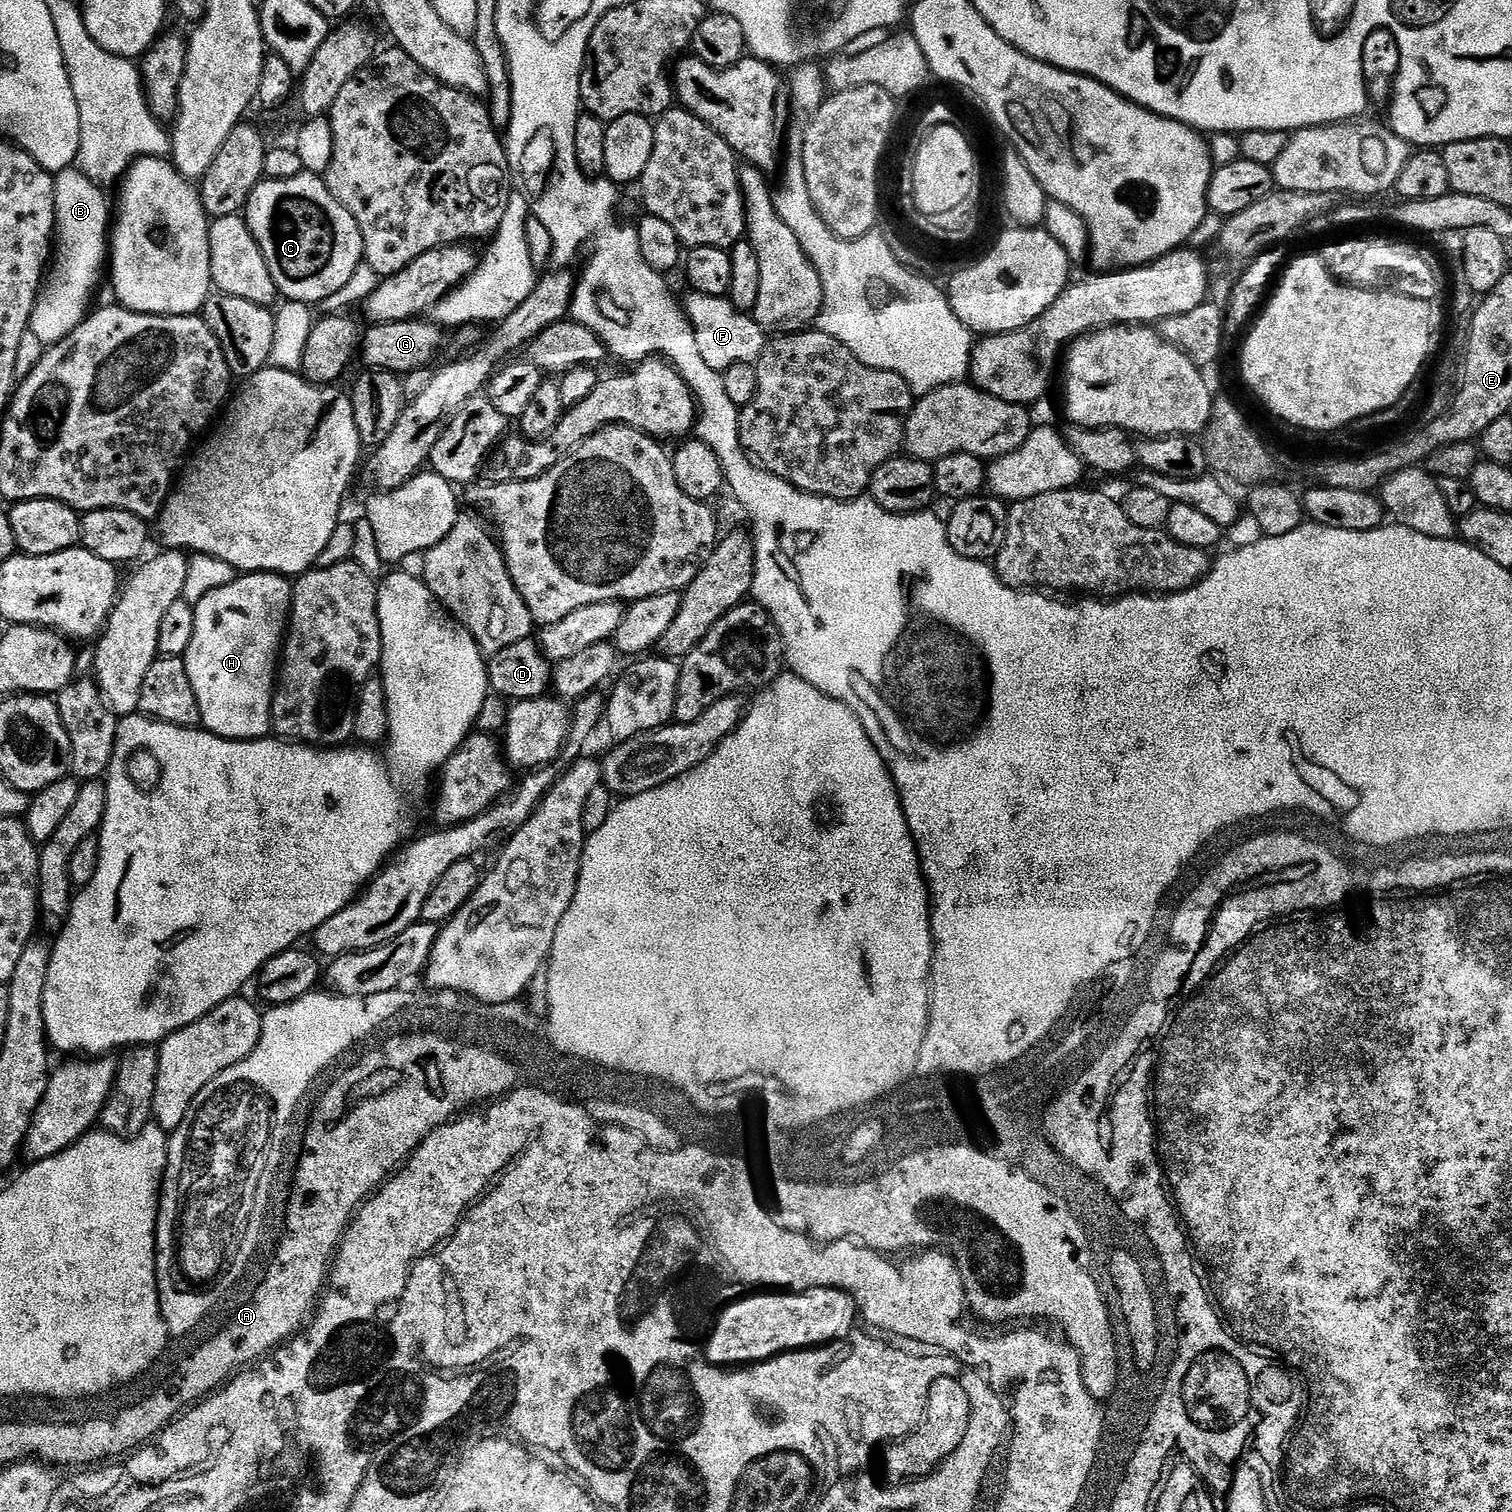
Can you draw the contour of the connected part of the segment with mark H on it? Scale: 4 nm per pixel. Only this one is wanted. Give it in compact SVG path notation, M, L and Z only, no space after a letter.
M250 572L237 575L230 586L222 586L206 598L202 598L194 606L194 638L190 638L190 646L182 659L186 666L186 674L190 674L190 686L194 686L194 694L198 698L200 707L200 724L215 736L222 736L226 740L259 740L272 732L272 694L276 691L276 677L278 675L278 661L282 655L282 645L292 610L292 584L285 577L275 572Z

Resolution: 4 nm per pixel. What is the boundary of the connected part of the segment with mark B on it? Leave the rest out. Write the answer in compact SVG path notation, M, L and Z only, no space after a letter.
M75 166L70 168L64 168L62 171L55 173L54 176L56 182L56 226L58 231L58 250L60 246L60 253L55 253L54 256L54 264L56 260L56 270L51 271L49 280L47 283L43 285L42 291L36 301L36 309L32 311L32 323L30 325L30 336L37 340L38 343L44 344L43 346L51 346L57 344L59 340L62 338L66 338L77 328L78 325L84 321L84 317L86 315L87 309L86 306L88 304L88 299L92 296L92 291L96 288L96 282L100 276L100 268L102 266L102 260L106 258L106 247L110 238L110 204L108 208L108 200L104 197L105 189L101 187L101 185L96 184L90 178L86 176L86 174L82 173Z

